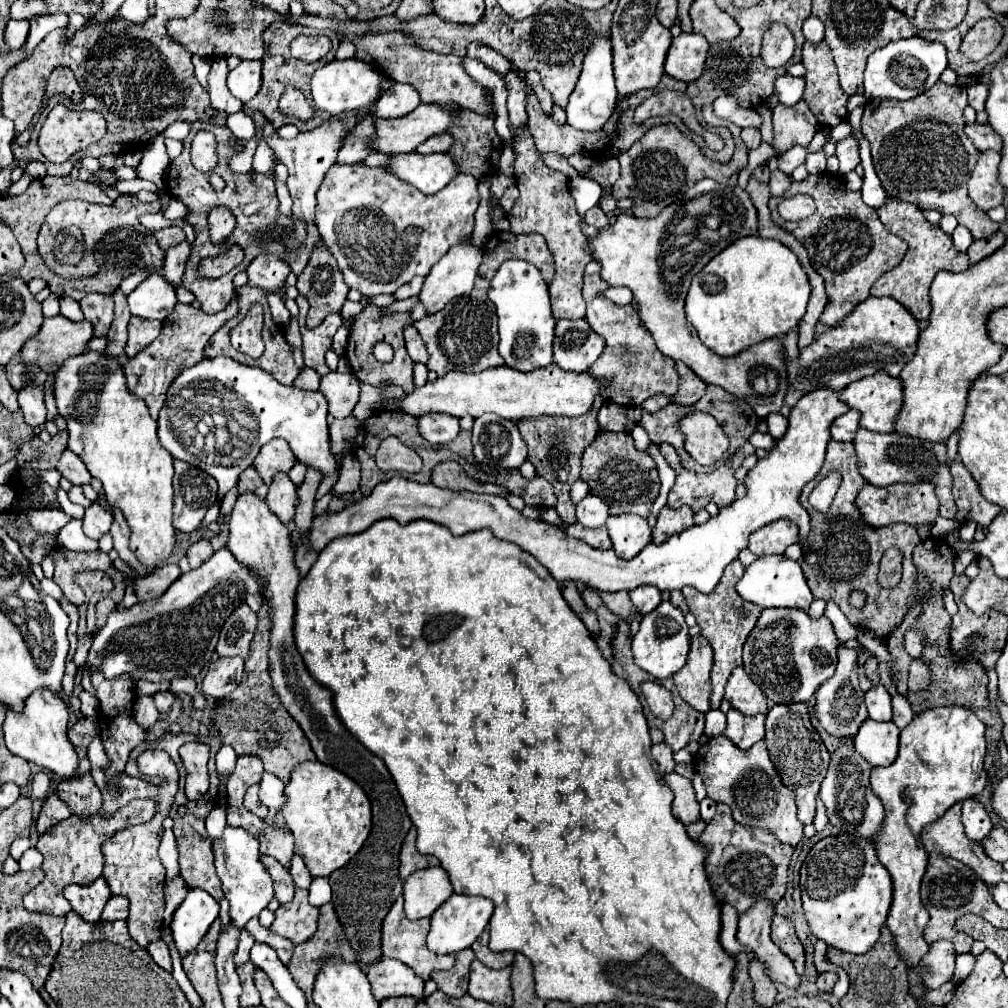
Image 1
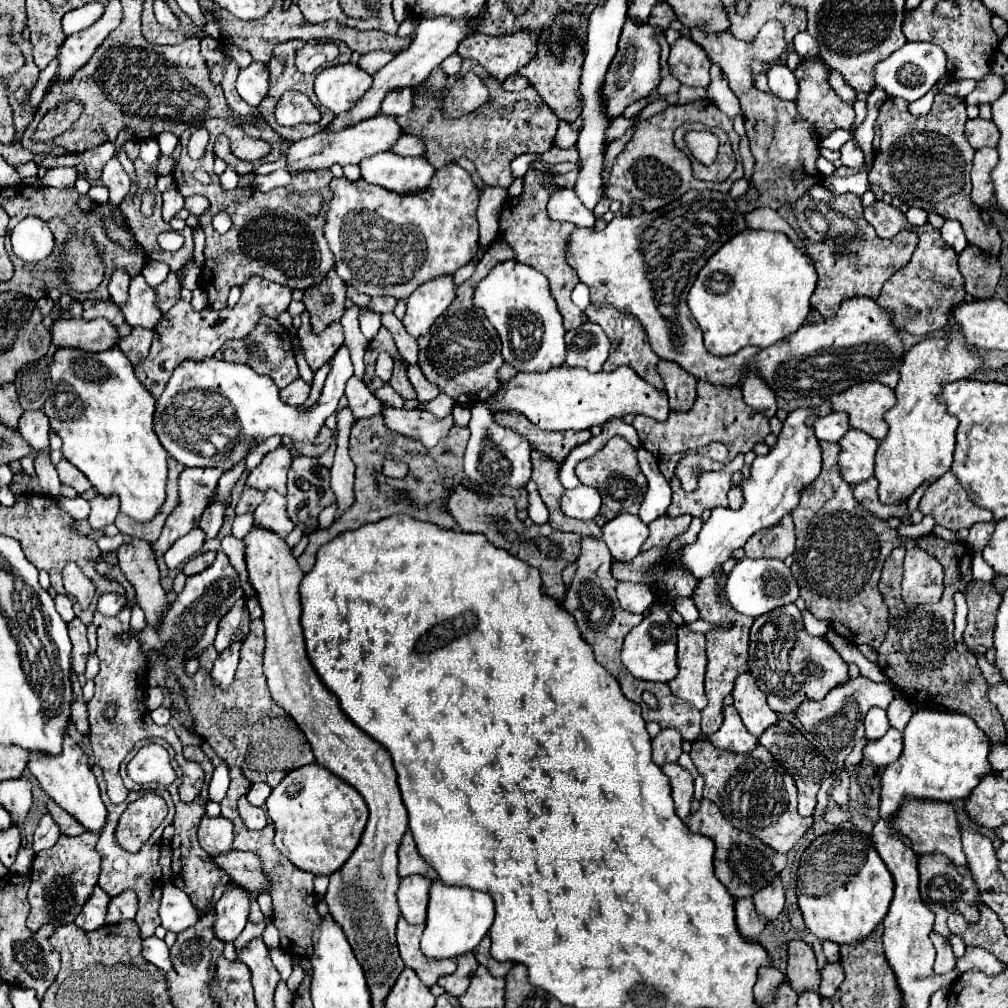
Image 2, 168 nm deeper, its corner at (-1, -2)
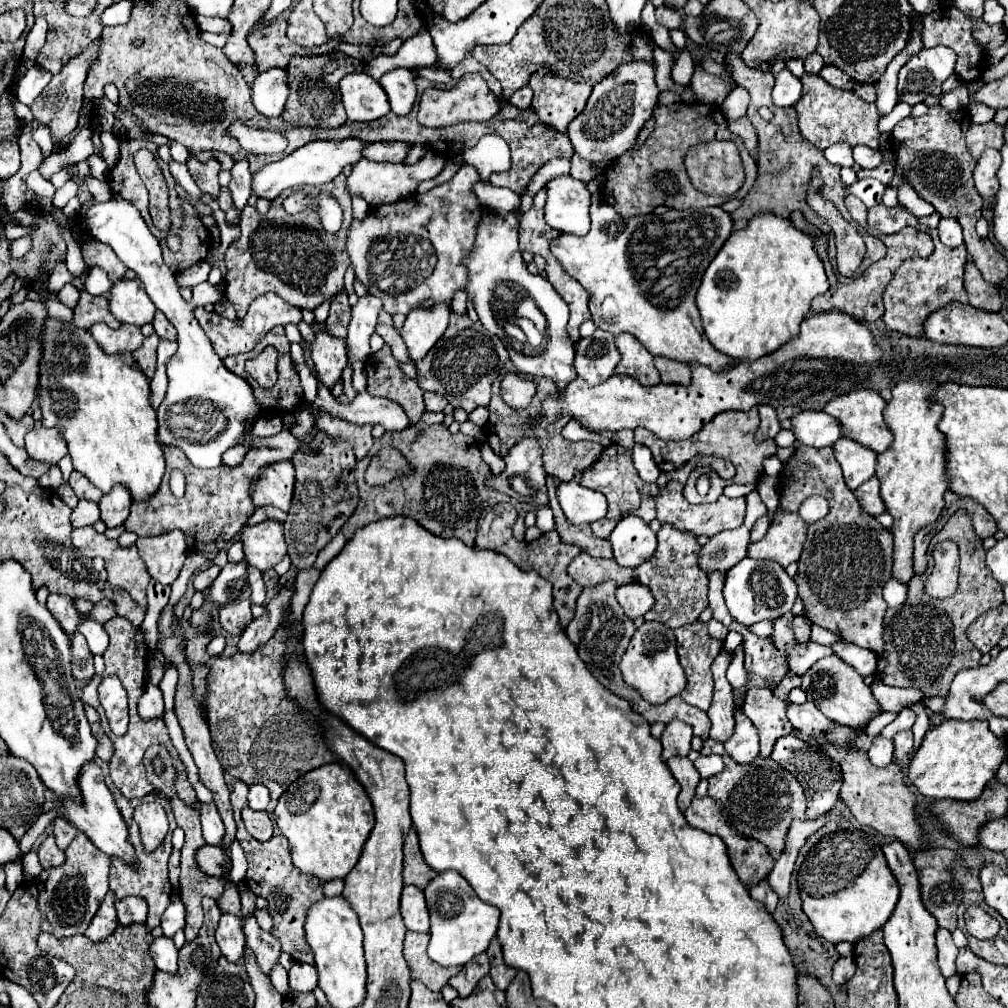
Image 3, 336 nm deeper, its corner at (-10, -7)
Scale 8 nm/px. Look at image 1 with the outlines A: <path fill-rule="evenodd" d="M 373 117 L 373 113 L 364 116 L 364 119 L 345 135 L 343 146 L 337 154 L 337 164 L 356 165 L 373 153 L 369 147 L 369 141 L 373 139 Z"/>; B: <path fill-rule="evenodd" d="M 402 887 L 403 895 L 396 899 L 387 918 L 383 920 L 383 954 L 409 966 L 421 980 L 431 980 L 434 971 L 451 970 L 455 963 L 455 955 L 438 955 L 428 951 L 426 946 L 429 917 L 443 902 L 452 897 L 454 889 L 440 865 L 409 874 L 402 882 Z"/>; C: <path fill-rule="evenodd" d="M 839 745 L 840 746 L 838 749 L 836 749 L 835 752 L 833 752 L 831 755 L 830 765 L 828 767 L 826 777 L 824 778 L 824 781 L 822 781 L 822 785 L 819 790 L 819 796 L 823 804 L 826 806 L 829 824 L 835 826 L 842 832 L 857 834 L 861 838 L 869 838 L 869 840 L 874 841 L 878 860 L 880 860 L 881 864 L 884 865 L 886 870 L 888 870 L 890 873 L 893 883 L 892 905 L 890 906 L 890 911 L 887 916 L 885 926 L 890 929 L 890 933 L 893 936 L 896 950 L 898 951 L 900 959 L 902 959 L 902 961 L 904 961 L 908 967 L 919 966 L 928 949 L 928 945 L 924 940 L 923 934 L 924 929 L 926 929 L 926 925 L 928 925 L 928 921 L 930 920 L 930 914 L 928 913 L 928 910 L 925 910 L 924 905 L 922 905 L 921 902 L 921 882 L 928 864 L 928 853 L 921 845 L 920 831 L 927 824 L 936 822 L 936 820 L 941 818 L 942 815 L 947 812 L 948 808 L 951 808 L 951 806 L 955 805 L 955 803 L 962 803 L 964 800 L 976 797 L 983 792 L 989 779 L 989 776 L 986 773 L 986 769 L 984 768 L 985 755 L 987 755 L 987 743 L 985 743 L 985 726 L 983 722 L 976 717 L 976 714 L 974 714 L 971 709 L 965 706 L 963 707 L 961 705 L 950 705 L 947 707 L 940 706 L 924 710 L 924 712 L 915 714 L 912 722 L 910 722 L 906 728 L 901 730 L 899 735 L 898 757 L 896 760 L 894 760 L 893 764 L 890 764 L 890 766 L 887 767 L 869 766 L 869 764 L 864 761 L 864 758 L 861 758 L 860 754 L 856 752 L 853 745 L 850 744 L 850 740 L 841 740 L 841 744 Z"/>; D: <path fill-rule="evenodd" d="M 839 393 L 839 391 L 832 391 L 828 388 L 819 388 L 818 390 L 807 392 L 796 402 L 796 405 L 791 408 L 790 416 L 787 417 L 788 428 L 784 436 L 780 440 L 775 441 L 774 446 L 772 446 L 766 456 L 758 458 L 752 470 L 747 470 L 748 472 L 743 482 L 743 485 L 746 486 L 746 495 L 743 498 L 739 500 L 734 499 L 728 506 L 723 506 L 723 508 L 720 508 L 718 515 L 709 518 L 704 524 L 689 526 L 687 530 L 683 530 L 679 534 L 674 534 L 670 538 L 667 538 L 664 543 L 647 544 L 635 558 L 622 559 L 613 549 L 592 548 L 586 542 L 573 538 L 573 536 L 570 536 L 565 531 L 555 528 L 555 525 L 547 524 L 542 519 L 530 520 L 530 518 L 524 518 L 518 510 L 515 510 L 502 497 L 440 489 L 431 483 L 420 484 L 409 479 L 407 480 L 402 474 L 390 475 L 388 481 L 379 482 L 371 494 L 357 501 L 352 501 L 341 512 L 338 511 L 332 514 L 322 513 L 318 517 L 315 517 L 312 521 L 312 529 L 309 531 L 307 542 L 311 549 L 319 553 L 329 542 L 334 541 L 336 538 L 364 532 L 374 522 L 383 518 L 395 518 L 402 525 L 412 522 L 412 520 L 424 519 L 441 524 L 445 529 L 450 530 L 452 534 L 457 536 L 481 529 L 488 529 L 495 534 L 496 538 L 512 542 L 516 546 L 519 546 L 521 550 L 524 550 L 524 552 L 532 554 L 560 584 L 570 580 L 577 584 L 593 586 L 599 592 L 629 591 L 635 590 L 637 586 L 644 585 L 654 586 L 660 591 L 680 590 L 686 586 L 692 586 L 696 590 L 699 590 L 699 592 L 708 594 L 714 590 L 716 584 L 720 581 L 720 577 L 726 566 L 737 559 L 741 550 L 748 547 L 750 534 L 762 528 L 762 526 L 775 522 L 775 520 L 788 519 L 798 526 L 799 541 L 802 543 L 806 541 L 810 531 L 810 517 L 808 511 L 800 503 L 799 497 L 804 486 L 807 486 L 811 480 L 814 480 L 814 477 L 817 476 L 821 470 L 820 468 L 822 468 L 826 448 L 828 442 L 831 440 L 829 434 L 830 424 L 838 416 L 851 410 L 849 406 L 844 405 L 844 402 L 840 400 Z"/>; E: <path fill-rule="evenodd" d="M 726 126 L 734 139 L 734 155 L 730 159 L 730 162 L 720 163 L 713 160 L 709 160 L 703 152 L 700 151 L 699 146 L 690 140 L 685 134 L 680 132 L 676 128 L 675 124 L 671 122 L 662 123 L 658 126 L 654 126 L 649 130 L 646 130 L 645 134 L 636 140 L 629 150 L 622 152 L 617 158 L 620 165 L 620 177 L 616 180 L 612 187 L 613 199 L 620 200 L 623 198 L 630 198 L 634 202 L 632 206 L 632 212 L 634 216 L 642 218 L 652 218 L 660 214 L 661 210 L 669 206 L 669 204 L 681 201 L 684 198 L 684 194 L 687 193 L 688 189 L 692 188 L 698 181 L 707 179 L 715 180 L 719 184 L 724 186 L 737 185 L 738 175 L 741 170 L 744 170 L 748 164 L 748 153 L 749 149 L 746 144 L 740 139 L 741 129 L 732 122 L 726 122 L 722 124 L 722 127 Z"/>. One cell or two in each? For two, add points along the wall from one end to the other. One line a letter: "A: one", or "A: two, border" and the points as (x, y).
A: one
B: two, border (403, 895), (403, 913), (409, 919), (428, 918)
C: two, border (873, 767), (870, 770), (869, 783), (871, 791), (880, 800), (884, 813), (874, 840)
D: one
E: one

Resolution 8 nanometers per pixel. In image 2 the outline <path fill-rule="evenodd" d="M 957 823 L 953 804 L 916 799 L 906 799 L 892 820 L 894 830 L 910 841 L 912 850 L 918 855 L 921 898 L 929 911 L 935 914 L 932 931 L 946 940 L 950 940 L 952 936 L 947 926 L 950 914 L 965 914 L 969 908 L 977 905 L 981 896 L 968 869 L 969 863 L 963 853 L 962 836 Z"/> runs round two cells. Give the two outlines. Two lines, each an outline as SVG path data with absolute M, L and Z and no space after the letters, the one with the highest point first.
M906 799L896 817L892 820L892 827L909 841L910 846L918 856L937 852L945 854L957 866L968 868L969 863L963 853L962 836L957 824L957 814L953 804L947 802L932 802L930 800Z
M932 852L918 856L918 858L919 891L921 898L925 906L929 908L929 911L935 914L932 931L943 936L946 940L950 940L952 933L947 926L947 919L950 914L954 912L965 914L969 908L977 905L981 894L978 892L977 884L975 884L969 869L963 866L957 866L945 854Z

